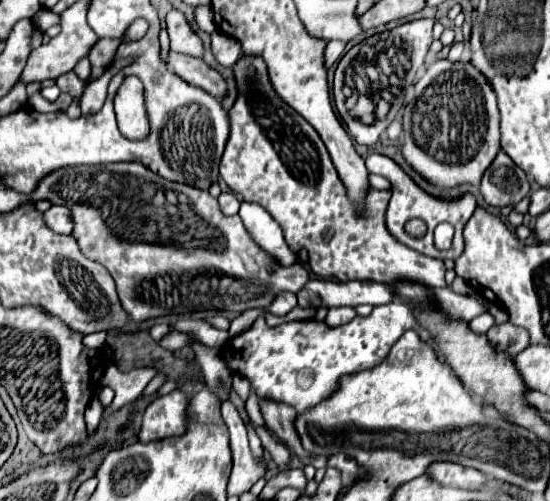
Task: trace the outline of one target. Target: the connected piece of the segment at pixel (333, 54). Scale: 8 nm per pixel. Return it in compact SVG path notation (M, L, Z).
M330 41L330 43L326 45L326 51L324 51L326 67L330 67L334 61L340 59L340 55L344 53L344 47L346 47L346 43L342 43L342 41Z

